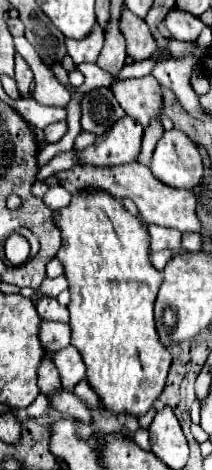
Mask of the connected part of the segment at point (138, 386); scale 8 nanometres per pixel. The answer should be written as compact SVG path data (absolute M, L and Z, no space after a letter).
M86 188L82 192L76 192L72 194L72 200L66 208L60 208L60 210L54 210L52 214L54 218L54 224L60 228L62 232L62 246L56 254L56 258L62 262L64 266L64 276L68 280L68 290L70 290L70 304L68 304L68 310L70 310L70 328L72 328L72 346L78 348L78 352L82 354L82 360L86 364L86 378L90 382L90 386L94 388L94 392L102 398L102 404L104 408L108 408L110 412L114 414L120 414L120 412L128 412L128 414L134 414L134 416L140 416L144 412L148 412L152 408L152 402L160 396L162 388L164 388L164 382L166 382L166 374L168 374L168 368L170 368L170 362L172 362L172 354L160 344L158 336L156 336L156 328L154 328L154 300L156 300L156 294L162 286L162 272L158 268L154 268L154 264L150 262L150 236L148 236L148 230L146 226L136 218L132 216L124 204L120 200L116 200L110 192L106 190L100 190L100 188Z

